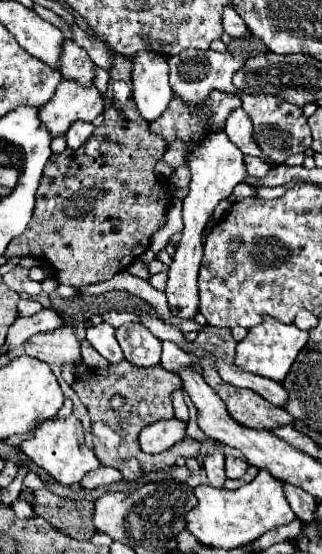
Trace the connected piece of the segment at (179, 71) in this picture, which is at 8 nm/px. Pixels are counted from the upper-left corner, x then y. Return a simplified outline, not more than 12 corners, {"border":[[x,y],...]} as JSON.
{"border":[[214,50],[170,56],[170,86],[192,112],[212,90],[238,94],[244,56]]}

